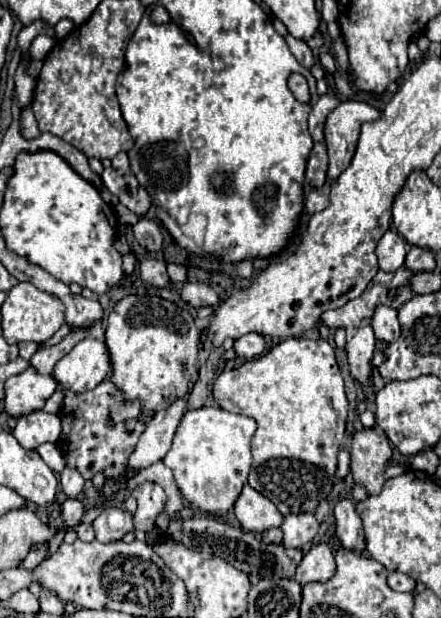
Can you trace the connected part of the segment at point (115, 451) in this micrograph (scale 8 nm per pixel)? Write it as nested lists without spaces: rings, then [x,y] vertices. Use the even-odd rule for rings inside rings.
[[[105,379],[101,385],[97,385],[95,389],[87,391],[87,393],[73,393],[73,391],[63,391],[63,393],[65,393],[65,405],[59,411],[59,417],[63,421],[63,433],[57,441],[57,447],[61,449],[65,463],[69,467],[79,469],[83,479],[91,479],[95,473],[105,473],[105,477],[119,475],[123,471],[123,467],[127,465],[127,459],[129,459],[131,451],[135,449],[139,435],[145,431],[145,423],[141,423],[137,419],[139,411],[141,411],[139,401],[125,401],[123,395],[115,389],[115,385],[109,379]]]

